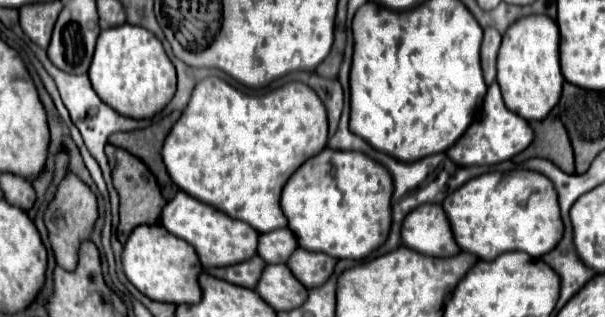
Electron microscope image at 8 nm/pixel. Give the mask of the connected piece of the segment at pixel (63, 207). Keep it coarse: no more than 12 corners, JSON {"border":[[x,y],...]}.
{"border":[[67,174],[45,212],[55,260],[75,270],[97,198]]}

